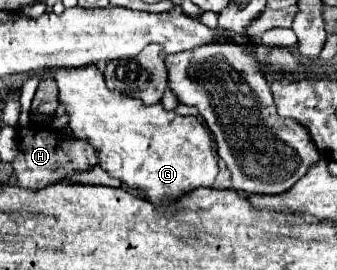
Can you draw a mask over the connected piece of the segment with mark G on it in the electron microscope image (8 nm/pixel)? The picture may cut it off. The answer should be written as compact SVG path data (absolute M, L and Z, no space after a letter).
M96 65L84 67L56 67L34 73L38 81L54 79L58 83L58 99L68 113L68 127L76 135L76 139L88 141L98 155L100 167L110 173L112 177L120 179L130 189L152 203L168 203L178 199L182 193L198 189L198 187L212 187L218 175L218 159L212 149L212 141L208 129L196 117L182 117L174 111L166 111L160 103L144 105L136 97L122 95L120 91L110 91L104 83L104 75Z

